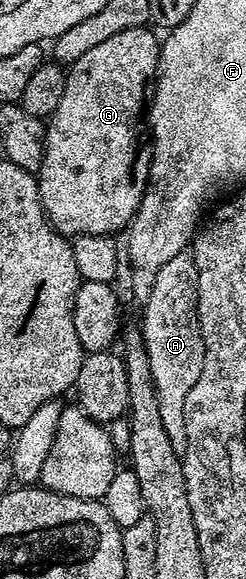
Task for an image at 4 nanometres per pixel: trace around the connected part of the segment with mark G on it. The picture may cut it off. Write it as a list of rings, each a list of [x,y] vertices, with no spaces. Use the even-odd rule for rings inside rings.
[[[149,26],[123,30],[68,65],[63,98],[45,125],[45,153],[41,171],[36,173],[41,209],[50,224],[66,238],[83,234],[113,236],[120,228],[121,231],[128,229],[145,196],[145,185],[149,182],[151,140],[143,113],[161,57],[159,36],[152,30]]]

